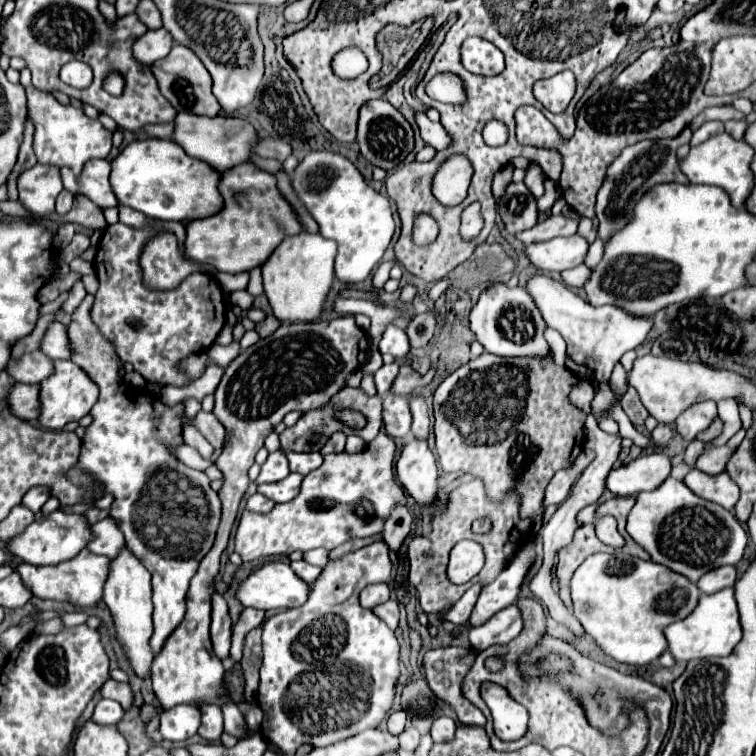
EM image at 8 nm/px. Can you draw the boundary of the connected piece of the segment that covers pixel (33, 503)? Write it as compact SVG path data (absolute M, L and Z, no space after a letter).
M36 486L36 488L30 488L26 494L24 494L24 500L22 504L28 506L34 514L40 512L40 508L44 506L44 502L50 498L50 488L48 486Z

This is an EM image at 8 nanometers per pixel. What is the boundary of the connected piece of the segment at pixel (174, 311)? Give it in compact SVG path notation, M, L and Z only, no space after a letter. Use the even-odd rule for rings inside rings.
M124 224L106 226L98 244L94 260L96 276L100 280L92 320L100 332L114 342L122 362L130 362L150 382L186 386L178 374L178 360L208 350L224 326L224 294L218 282L208 274L188 276L176 290L154 292L142 284L142 270L138 264L144 242L162 230L136 230Z

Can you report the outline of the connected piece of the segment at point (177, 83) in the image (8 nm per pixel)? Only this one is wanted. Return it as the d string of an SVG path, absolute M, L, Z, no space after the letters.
M174 44L166 58L152 64L152 74L158 80L162 96L176 110L184 110L184 112L192 112L192 114L200 114L200 116L218 116L222 112L220 104L216 102L216 98L212 94L212 80L210 80L208 70L200 62L200 58L186 46Z

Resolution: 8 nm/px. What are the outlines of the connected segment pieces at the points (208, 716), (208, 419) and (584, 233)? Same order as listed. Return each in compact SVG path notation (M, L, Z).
M206 704L206 706L200 706L200 712L202 712L202 724L198 728L198 734L210 742L216 742L220 740L222 736L222 710L214 704Z
M200 410L194 417L194 425L200 430L214 449L223 447L225 428L216 416L214 416L213 412Z
M580 218L580 226L578 226L578 234L582 238L588 238L588 242L592 244L596 240L596 222L588 220L588 218Z

